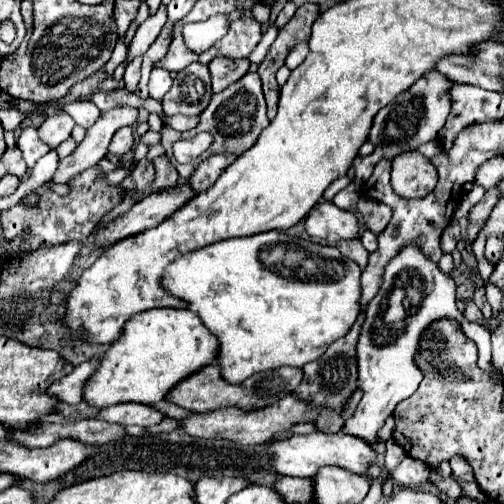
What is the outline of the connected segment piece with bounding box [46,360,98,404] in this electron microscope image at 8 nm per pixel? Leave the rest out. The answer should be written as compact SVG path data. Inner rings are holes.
M90 360L90 362L84 362L84 364L76 366L68 376L56 380L46 390L46 394L52 396L52 398L56 398L58 402L78 404L80 402L80 392L82 392L84 380L88 380L88 376L92 376L92 372L96 370L96 364L98 364L98 360Z

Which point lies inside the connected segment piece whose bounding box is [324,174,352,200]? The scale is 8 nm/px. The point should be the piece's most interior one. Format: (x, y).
(343, 181)

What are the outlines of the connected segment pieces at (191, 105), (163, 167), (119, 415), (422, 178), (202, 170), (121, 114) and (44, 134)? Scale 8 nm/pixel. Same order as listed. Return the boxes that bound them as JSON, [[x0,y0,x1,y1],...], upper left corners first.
[[162,64,212,116],[150,156,178,192],[96,404,166,426],[392,152,438,198],[184,154,236,194],[52,106,138,184],[40,114,74,148]]

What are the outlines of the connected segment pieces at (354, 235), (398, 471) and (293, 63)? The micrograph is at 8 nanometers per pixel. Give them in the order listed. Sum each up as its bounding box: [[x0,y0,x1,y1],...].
[[306,202,358,246],[390,456,430,488],[286,42,308,70]]

